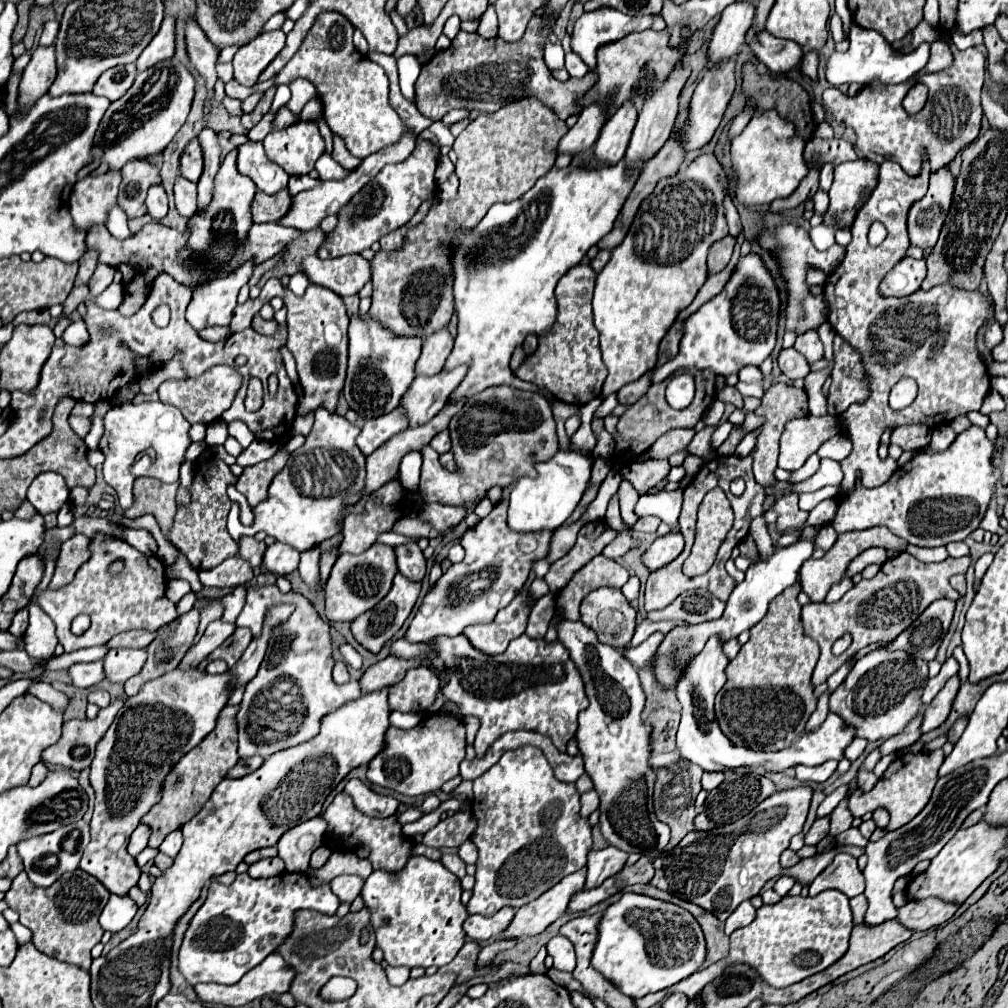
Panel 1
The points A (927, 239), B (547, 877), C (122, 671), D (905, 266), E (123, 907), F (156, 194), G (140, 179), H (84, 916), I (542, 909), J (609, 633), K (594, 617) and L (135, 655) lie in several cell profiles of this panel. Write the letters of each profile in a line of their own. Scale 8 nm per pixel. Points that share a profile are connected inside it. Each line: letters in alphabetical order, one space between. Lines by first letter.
A
B
C L
D
E
F
G
H
I
J K

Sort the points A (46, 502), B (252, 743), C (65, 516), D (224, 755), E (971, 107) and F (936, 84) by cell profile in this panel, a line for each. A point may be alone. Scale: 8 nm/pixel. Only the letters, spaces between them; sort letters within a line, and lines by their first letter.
A
B
C
D
E F

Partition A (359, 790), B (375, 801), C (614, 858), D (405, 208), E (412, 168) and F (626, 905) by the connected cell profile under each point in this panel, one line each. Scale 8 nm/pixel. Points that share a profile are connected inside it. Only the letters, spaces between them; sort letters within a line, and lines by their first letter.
A B
C
D E
F

